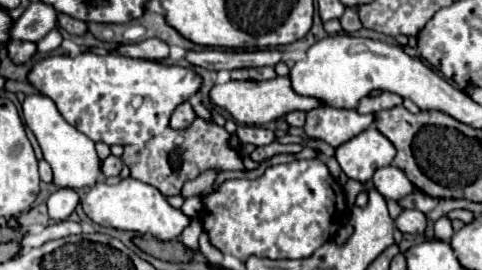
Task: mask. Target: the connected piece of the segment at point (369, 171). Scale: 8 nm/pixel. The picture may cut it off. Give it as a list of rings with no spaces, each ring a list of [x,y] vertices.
[[[371,124],[335,150],[341,170],[359,182],[369,182],[377,168],[389,166],[395,158],[395,146]]]

